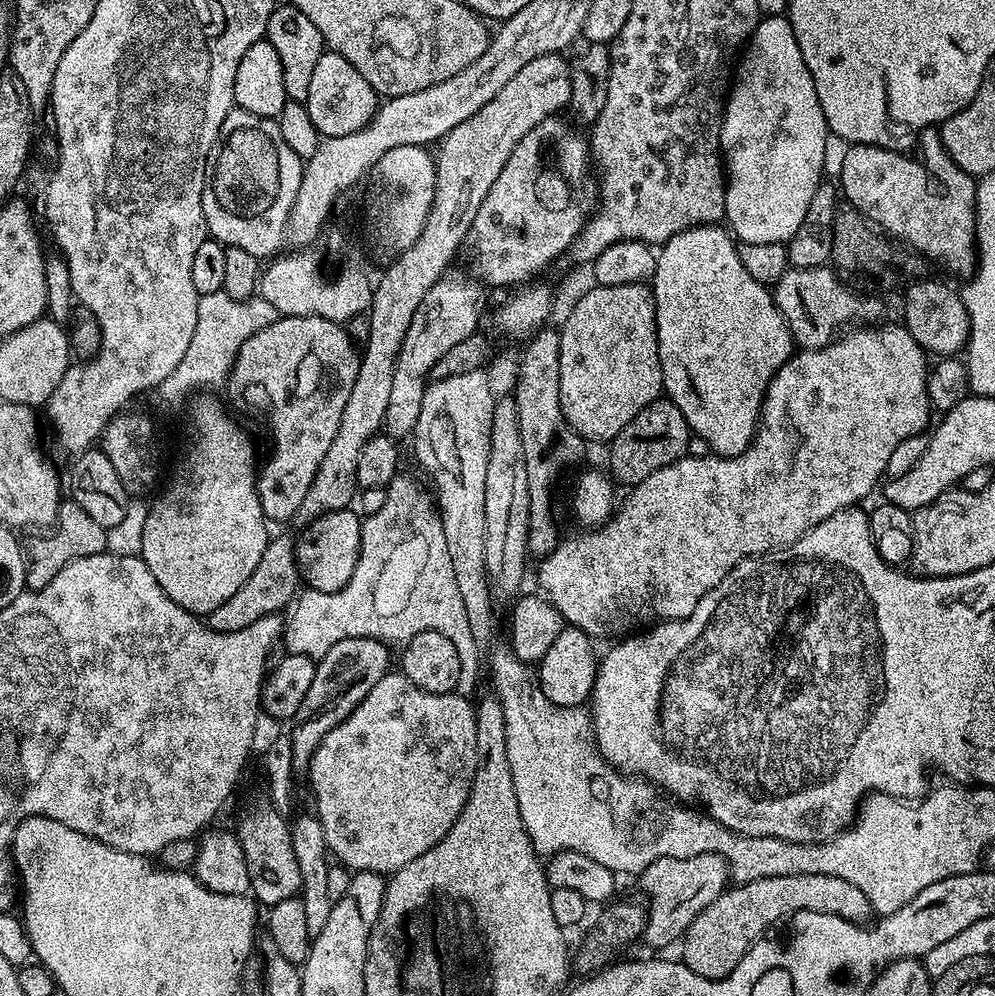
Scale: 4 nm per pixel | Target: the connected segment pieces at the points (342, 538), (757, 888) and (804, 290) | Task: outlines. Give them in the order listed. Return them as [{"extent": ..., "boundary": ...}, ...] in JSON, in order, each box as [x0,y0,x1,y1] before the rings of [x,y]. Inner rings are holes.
[{"extent":[295,507,361,592],"boundary":[[[351,507],[339,508],[337,512],[329,512],[323,517],[324,525],[315,536],[312,532],[304,532],[300,541],[295,541],[296,569],[300,572],[301,581],[314,592],[337,592],[350,582],[350,574],[354,574],[354,566],[358,566],[360,553],[361,517]]]},{"extent":[682,874,873,980],"boundary":[[[790,874],[782,878],[758,878],[758,882],[736,884],[724,889],[724,893],[694,922],[682,937],[684,956],[682,963],[694,974],[707,980],[726,978],[742,962],[753,944],[765,935],[764,932],[775,920],[791,917],[797,912],[825,912],[847,920],[864,922],[873,915],[870,902],[858,886],[846,882],[846,878],[834,878],[826,874]]]},{"extent":[774,266,881,350],"boundary":[[[789,266],[786,274],[782,274],[782,278],[778,278],[774,285],[774,295],[778,310],[792,332],[793,341],[804,350],[826,347],[836,339],[841,330],[857,322],[876,322],[881,319],[880,304],[872,300],[876,298],[860,300],[861,293],[845,284],[828,266],[823,268]]]}]

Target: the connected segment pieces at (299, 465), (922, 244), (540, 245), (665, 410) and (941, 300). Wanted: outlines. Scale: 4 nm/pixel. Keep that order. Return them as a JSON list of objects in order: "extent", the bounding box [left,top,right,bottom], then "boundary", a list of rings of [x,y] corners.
[{"extent":[226,316,361,521],"boundary":[[[280,316],[273,324],[259,328],[250,338],[246,338],[246,342],[242,342],[242,350],[238,350],[234,366],[228,372],[226,387],[228,387],[228,396],[232,399],[231,407],[245,408],[248,412],[261,412],[268,419],[268,428],[272,431],[272,453],[269,454],[265,464],[263,461],[256,477],[256,493],[262,502],[265,521],[288,520],[299,513],[302,498],[306,498],[306,490],[310,490],[310,482],[314,482],[314,474],[318,474],[318,466],[322,466],[322,457],[326,455],[326,450],[330,450],[330,442],[334,442],[334,434],[338,434],[338,422],[342,422],[342,409],[350,399],[350,390],[354,390],[354,378],[358,378],[361,357],[361,353],[352,345],[352,340],[344,328],[347,327],[343,323],[327,320],[321,316]]]},{"extent":[838,127,978,277],"boundary":[[[935,127],[925,128],[919,133],[918,148],[919,144],[920,160],[911,160],[911,155],[891,152],[889,148],[880,148],[877,144],[851,145],[840,164],[838,184],[842,189],[843,199],[853,204],[867,218],[869,224],[887,234],[893,241],[907,246],[913,253],[923,256],[935,267],[937,264],[938,267],[945,268],[952,276],[971,277],[978,263],[977,181],[970,174],[966,174],[966,170],[959,168],[950,158],[950,154],[946,154],[940,141],[940,133]]]},{"extent":[470,115,598,288],"boundary":[[[559,115],[547,116],[518,142],[478,208],[470,235],[470,246],[472,244],[472,252],[476,255],[472,260],[476,267],[475,275],[485,285],[508,288],[511,284],[523,285],[528,282],[523,280],[538,275],[547,264],[554,263],[563,252],[565,255],[571,249],[577,234],[591,220],[593,212],[597,211],[598,180],[590,159],[589,141],[585,133],[583,136],[575,132],[566,121],[560,119]]]},{"extent":[607,398,690,485],"boundary":[[[661,398],[650,402],[650,406],[634,414],[634,418],[630,418],[627,426],[607,445],[607,471],[617,485],[638,485],[650,478],[654,470],[670,466],[675,460],[683,460],[689,455],[688,436],[690,437],[690,429],[686,418],[672,400]]]},{"extent":[903,278,970,358],"boundary":[[[921,278],[905,287],[903,327],[924,347],[925,353],[936,358],[955,357],[965,351],[970,330],[970,318],[959,291],[940,280]]]}]

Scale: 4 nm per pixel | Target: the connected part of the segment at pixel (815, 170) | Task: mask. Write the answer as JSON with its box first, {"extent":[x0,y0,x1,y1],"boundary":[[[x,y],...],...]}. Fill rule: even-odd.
{"extent":[720,15,830,244],"boundary":[[[787,15],[764,16],[756,29],[748,37],[748,43],[734,68],[734,79],[730,84],[728,99],[724,105],[724,121],[720,127],[720,150],[726,173],[726,217],[727,227],[737,241],[745,244],[754,242],[778,242],[787,244],[789,238],[802,226],[802,218],[806,218],[806,210],[810,210],[810,198],[814,198],[814,190],[822,183],[820,176],[824,172],[824,155],[828,152],[830,133],[828,123],[822,114],[822,102],[818,102],[818,90],[814,90],[814,78],[802,58],[802,50],[798,50],[798,38],[794,38],[794,30],[790,26]]]}

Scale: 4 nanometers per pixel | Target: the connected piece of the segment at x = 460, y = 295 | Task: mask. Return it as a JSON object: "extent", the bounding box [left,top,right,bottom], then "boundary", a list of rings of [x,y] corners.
{"extent":[383,274,484,438],"boundary":[[[445,274],[430,288],[426,298],[414,310],[414,318],[410,318],[410,330],[406,330],[406,338],[402,342],[402,350],[398,354],[398,362],[394,366],[394,383],[390,389],[390,406],[386,406],[383,431],[393,438],[412,436],[416,431],[416,423],[422,410],[424,389],[432,375],[434,362],[458,346],[466,338],[477,335],[480,315],[484,312],[484,292],[475,279],[463,280],[460,276]]]}

